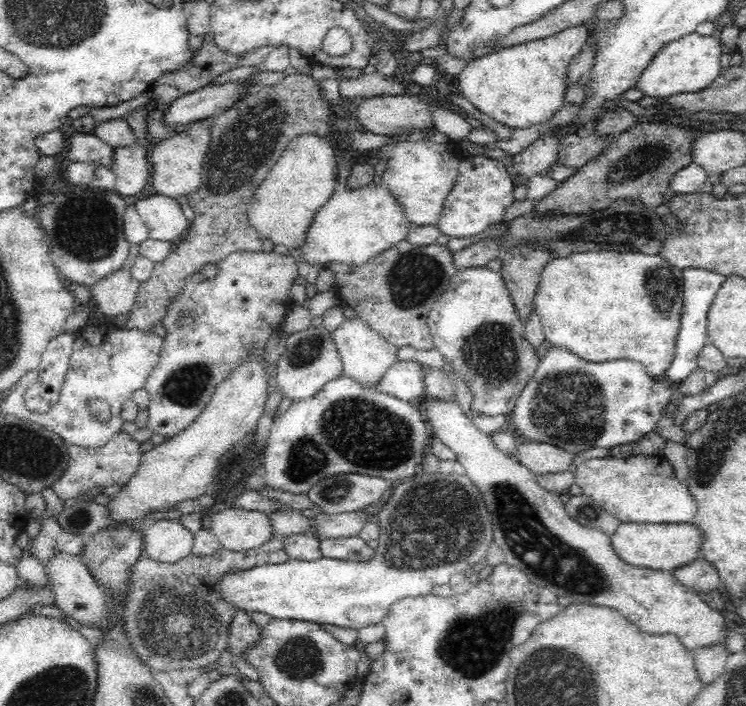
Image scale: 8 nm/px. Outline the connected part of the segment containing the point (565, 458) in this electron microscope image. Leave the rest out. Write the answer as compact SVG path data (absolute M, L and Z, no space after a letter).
M519 441L517 456L522 466L535 476L565 472L573 464L574 455L552 444L539 444L538 441Z

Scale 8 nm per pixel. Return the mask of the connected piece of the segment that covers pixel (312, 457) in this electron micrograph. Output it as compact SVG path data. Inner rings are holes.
M340 372L340 376L336 376L334 380L326 382L324 387L320 388L314 396L305 401L294 401L288 409L279 417L273 419L269 437L265 446L265 454L263 457L263 466L261 469L262 476L266 480L266 485L274 489L281 489L284 492L297 495L306 495L310 488L313 488L322 478L340 475L341 473L362 474L366 476L378 476L391 484L401 482L402 480L411 479L415 476L415 468L425 458L424 447L429 444L431 433L428 424L425 422L424 414L417 403L404 402L393 396L384 394L378 389L366 387L364 384L358 383L353 378L346 376Z

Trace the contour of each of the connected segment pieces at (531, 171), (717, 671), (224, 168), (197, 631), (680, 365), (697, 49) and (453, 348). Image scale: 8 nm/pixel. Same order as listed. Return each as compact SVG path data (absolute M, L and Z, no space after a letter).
M552 135L540 136L521 153L513 155L513 167L518 175L529 179L545 174L551 162L556 160L558 139Z
M712 644L712 646L698 648L693 653L696 672L703 684L714 682L724 672L729 656L730 652L724 644Z
M297 72L285 75L284 78L275 85L262 87L256 93L246 94L240 98L230 108L214 120L211 124L211 137L209 148L204 157L203 175L201 184L196 192L187 195L186 209L189 214L193 214L192 223L189 223L187 234L179 242L177 248L162 262L153 266L151 277L139 286L139 291L131 306L127 316L119 321L119 326L123 328L138 328L145 332L151 332L150 328L154 324L160 324L162 316L166 314L166 306L170 304L170 298L181 292L186 276L199 272L206 264L216 265L221 260L226 259L230 254L237 251L245 252L271 252L273 243L265 241L249 223L247 208L252 200L255 190L265 180L270 168L274 166L280 154L288 144L302 134L310 134L326 137L329 126L330 104L323 97L320 80L312 75Z
M276 535L258 549L248 552L226 552L220 547L211 555L199 557L190 553L175 563L162 563L142 554L130 568L131 590L124 605L124 632L130 640L130 649L134 649L134 653L138 653L138 656L155 671L203 668L211 663L214 664L220 654L225 652L230 622L237 611L234 605L220 599L221 596L214 590L215 583L222 574L231 569L248 570L264 564L280 564L288 559L289 556L283 548L283 537Z
M702 268L682 269L683 306L681 325L675 344L675 357L664 374L664 379L667 380L667 382L677 385L682 382L682 380L686 380L688 375L695 371L697 356L707 343L707 312L710 310L718 289L723 285L726 279L727 277L724 275Z
M691 33L663 47L653 60L650 60L642 74L638 74L636 89L642 92L647 101L651 98L666 98L680 93L698 92L710 86L720 75L720 54L724 51L717 36L702 37Z
M486 267L457 271L449 286L432 302L427 326L436 350L472 393L470 416L510 415L522 389L534 376L540 357L535 347L527 341L524 325L502 275Z

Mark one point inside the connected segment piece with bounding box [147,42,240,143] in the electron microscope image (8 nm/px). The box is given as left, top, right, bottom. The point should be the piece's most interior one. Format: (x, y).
(208, 61)

